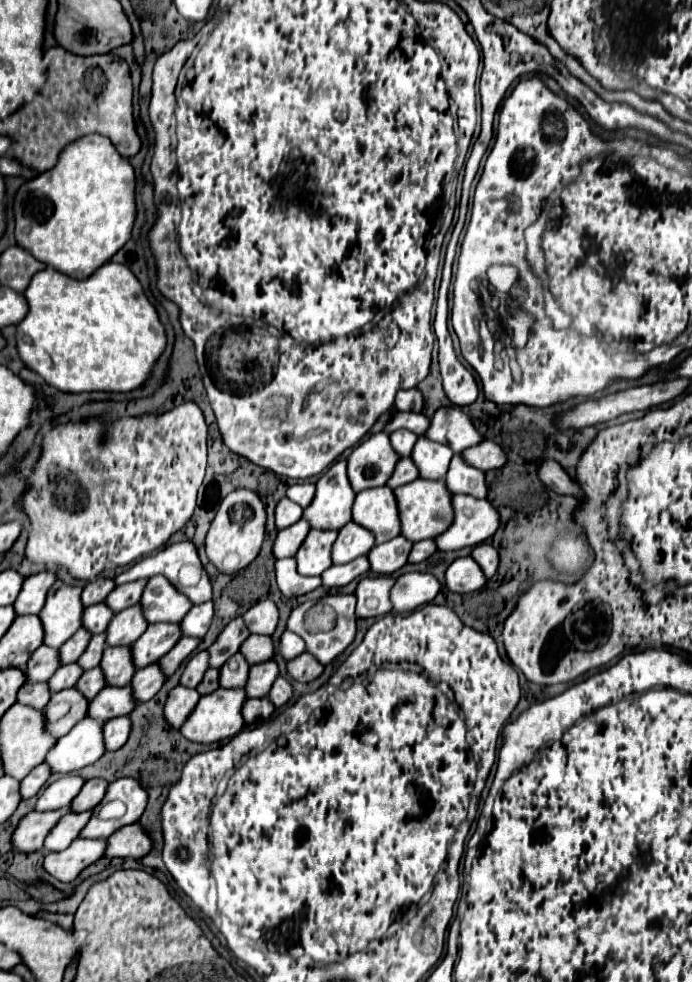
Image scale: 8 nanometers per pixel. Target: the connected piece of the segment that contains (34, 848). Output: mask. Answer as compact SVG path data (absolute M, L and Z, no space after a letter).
M59 808L49 812L29 812L13 832L13 850L17 852L39 852L45 842L45 834L53 830L53 824L61 820L61 816L69 814L71 808Z

